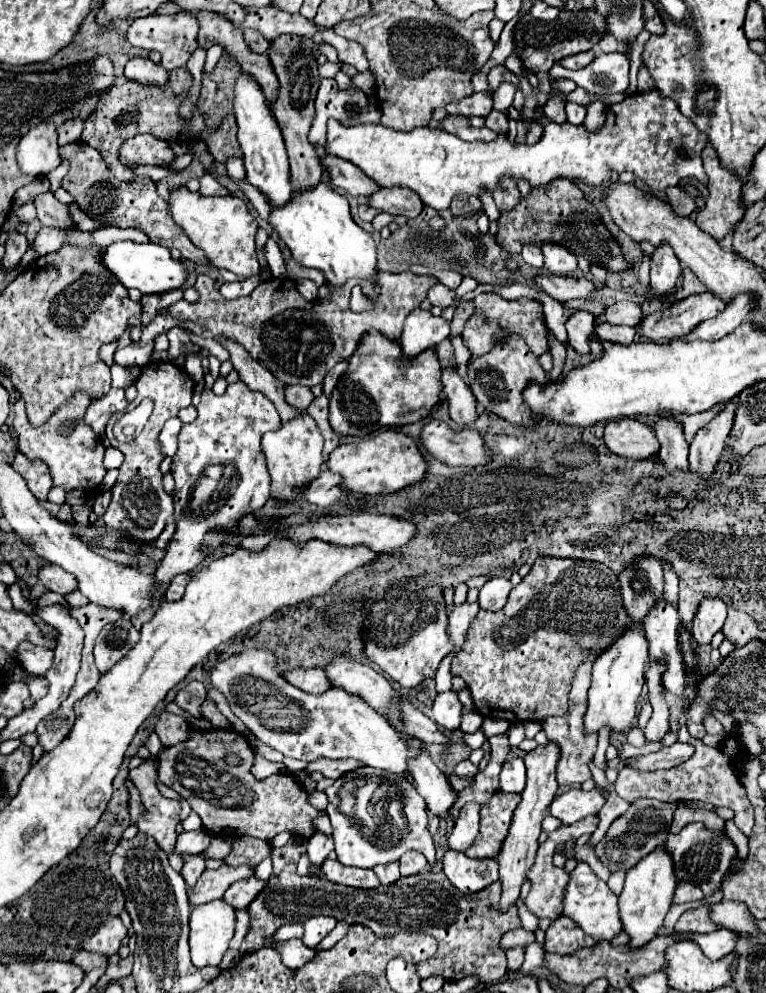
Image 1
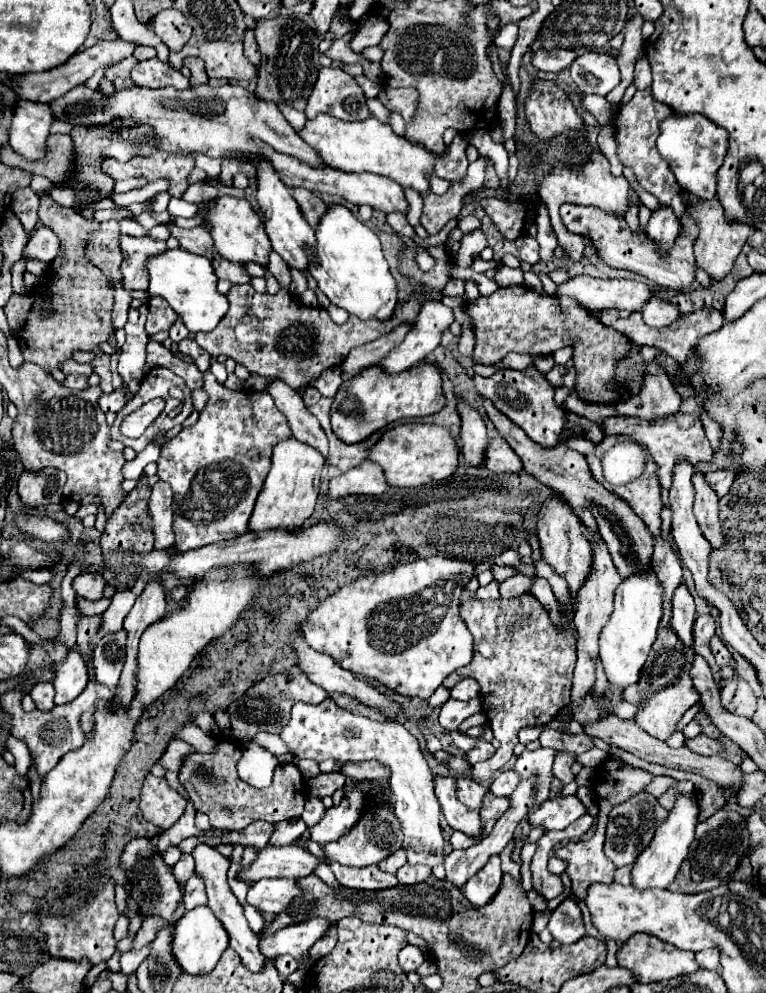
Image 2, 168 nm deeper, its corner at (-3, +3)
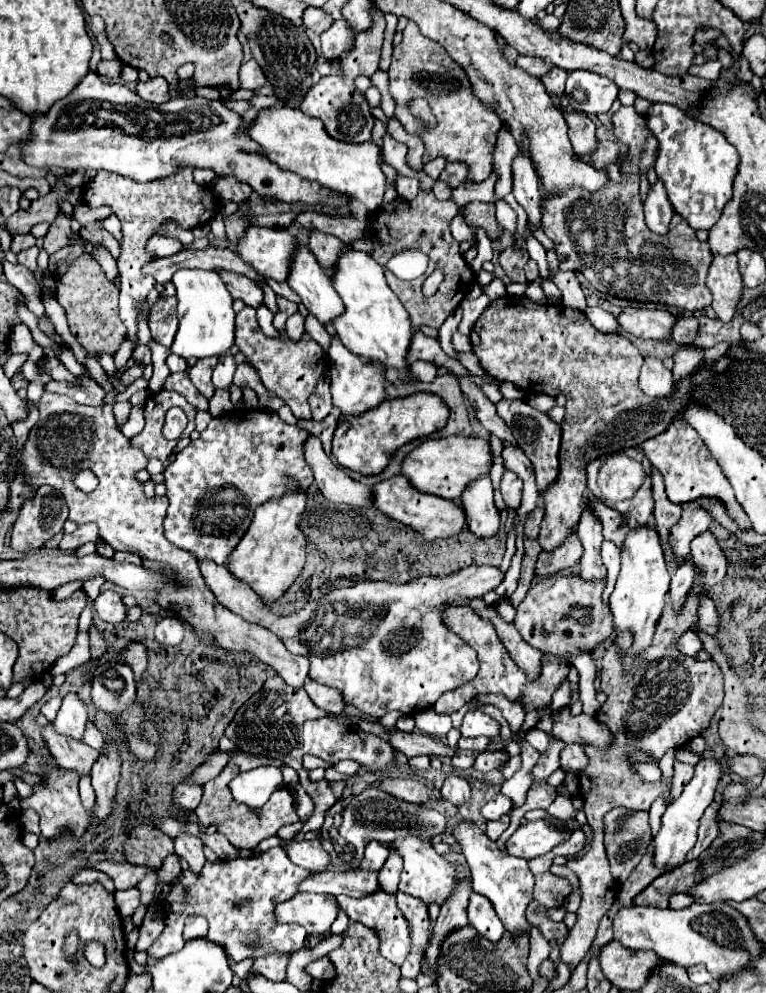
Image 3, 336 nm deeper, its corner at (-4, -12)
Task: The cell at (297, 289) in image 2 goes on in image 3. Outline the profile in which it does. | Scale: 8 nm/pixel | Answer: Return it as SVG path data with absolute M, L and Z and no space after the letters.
M313 315L307 317L307 321L305 321L305 331L311 335L313 341L317 341L317 343L321 345L323 353L327 353L329 343L331 343L331 335L327 333L327 329L325 329L325 327L323 327L323 325L313 317Z

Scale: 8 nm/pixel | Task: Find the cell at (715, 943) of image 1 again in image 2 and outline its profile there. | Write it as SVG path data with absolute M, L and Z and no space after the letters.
M706 948L706 950L696 952L696 962L698 962L702 968L716 970L718 964L720 964L720 952L718 952L718 948Z

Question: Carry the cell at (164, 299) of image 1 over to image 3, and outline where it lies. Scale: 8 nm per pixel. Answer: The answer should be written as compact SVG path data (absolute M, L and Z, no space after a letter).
M137 345L137 349L133 351L131 359L133 359L135 363L139 363L139 365L149 365L149 363L151 363L151 351L149 351L149 347Z

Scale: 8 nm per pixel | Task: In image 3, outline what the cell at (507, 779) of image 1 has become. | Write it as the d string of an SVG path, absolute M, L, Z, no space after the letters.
M497 793L495 797L491 797L483 807L481 807L481 815L487 821L497 821L501 815L511 813L511 801L507 797L503 797L501 793Z

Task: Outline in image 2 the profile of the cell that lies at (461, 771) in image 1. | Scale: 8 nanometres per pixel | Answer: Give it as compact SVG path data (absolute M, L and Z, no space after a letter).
M478 742L478 744L466 754L466 760L468 760L470 766L474 766L474 764L478 764L478 762L484 762L484 760L492 758L494 752L496 752L496 750L494 750L494 746L492 746L490 742Z

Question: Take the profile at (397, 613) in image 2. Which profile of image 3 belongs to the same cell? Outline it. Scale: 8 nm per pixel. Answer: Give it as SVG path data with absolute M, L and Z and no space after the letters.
M197 559L197 563L207 587L223 607L249 623L273 631L291 653L309 659L309 677L313 681L335 687L347 705L375 719L387 711L401 711L403 715L425 711L445 691L469 683L477 675L477 653L447 631L441 623L441 609L451 605L451 599L483 597L497 589L505 577L499 567L473 565L443 579L423 575L403 585L365 581L355 587L331 589L321 599L307 601L297 613L279 617L261 603L245 581L235 579L225 565L217 565L211 559Z

